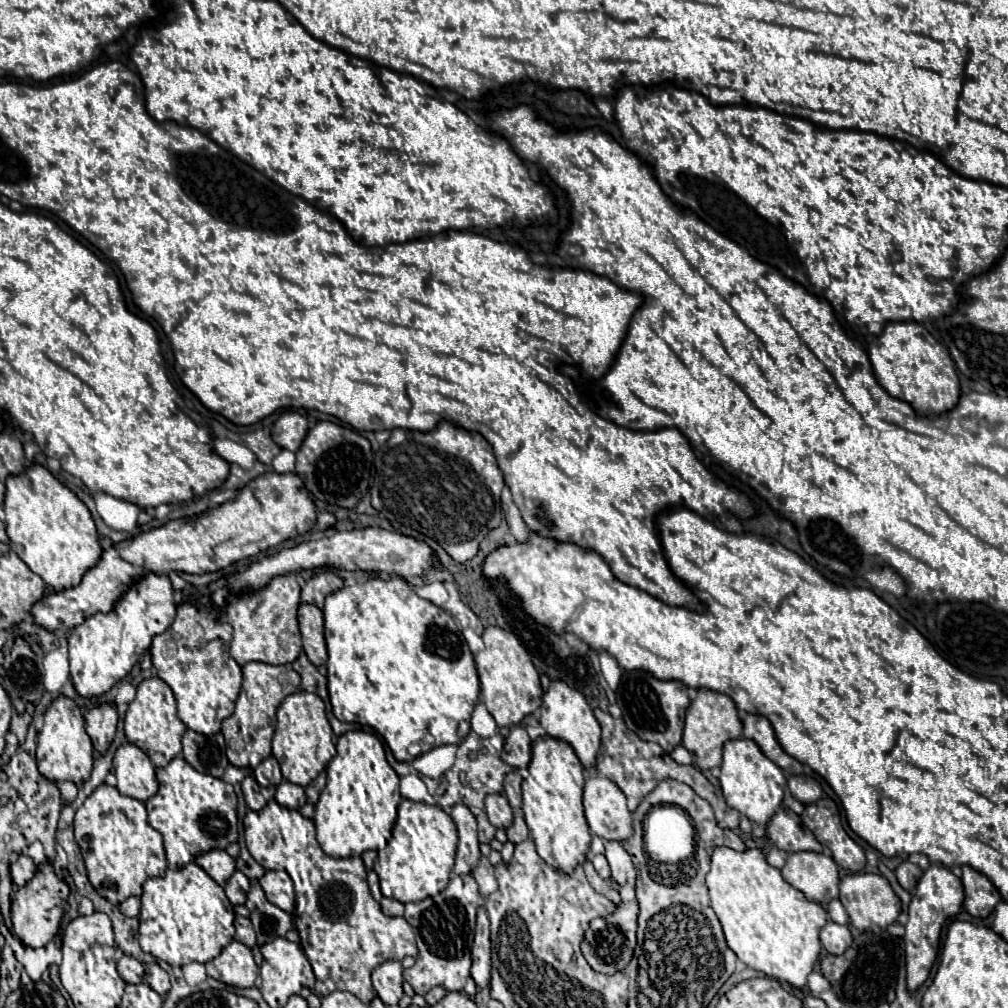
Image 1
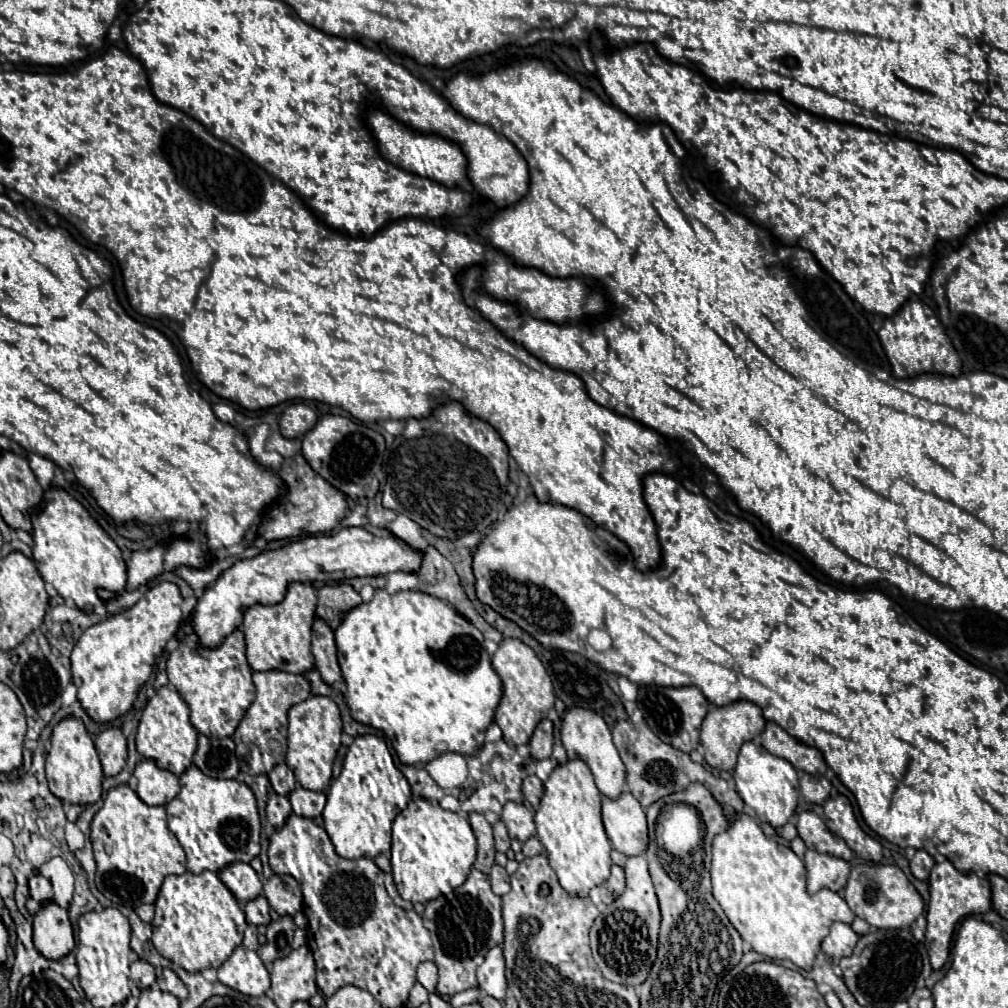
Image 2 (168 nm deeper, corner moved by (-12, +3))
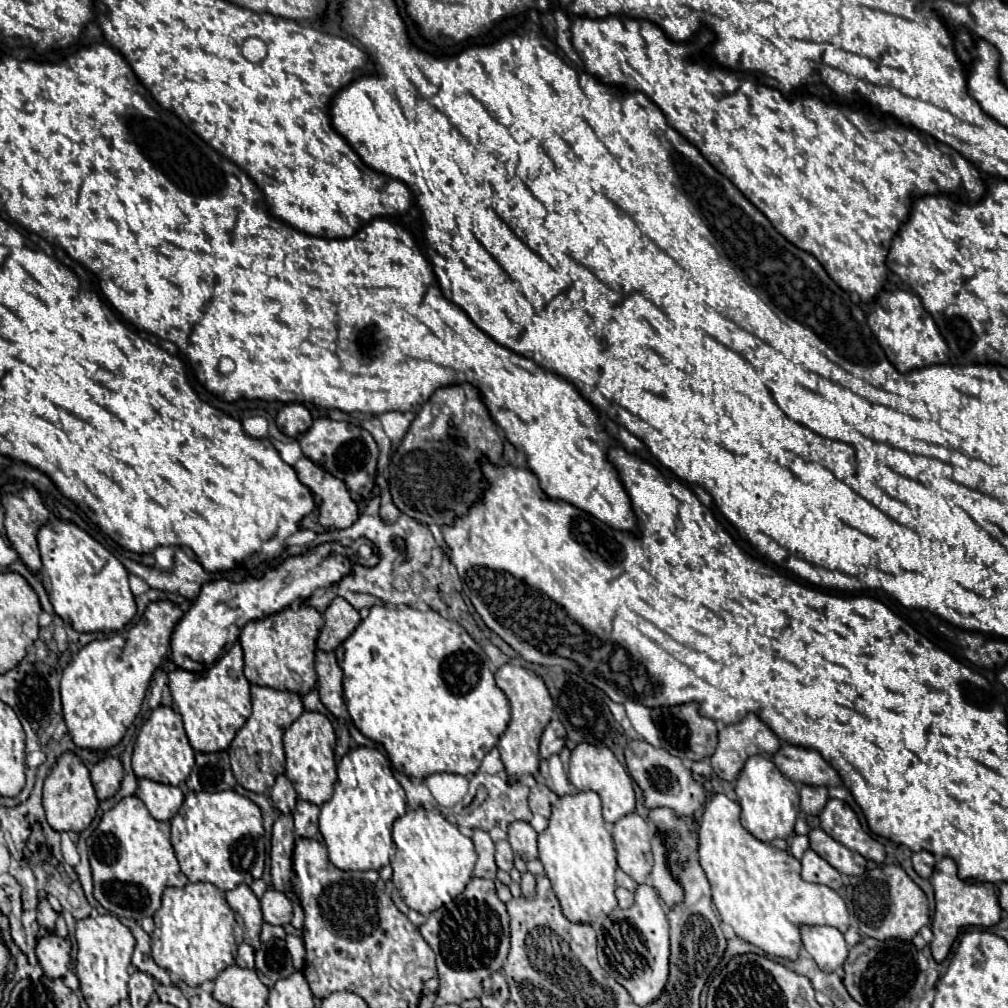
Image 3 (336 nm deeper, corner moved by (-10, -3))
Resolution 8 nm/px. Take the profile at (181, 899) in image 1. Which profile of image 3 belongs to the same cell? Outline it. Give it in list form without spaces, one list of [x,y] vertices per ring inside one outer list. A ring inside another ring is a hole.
[[[187,883],[185,887],[169,887],[163,893],[163,905],[153,915],[155,931],[151,933],[153,959],[189,987],[213,981],[223,969],[235,963],[243,930],[235,921],[231,907],[221,889],[213,883]]]

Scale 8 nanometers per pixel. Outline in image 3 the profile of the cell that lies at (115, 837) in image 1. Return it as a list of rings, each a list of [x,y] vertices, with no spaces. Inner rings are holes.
[[[135,795],[121,799],[111,811],[103,815],[95,837],[89,839],[89,863],[93,871],[93,885],[95,885],[95,899],[115,917],[131,917],[141,921],[143,917],[153,917],[161,907],[161,895],[165,887],[183,887],[189,879],[181,873],[179,861],[175,857],[173,845],[169,841],[171,827],[163,821],[157,821],[149,815],[143,801]]]

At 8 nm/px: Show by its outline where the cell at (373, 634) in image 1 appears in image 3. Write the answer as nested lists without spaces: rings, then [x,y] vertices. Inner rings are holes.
[[[375,605],[335,655],[343,669],[345,705],[355,727],[365,737],[379,741],[393,767],[407,777],[425,779],[435,773],[477,773],[483,757],[497,745],[509,725],[509,701],[495,685],[483,649],[459,623],[443,619],[433,609],[387,609]]]

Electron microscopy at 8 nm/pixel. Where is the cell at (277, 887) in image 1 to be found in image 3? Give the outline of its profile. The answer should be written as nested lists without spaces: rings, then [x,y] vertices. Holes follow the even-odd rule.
[[[269,887],[261,897],[261,911],[263,911],[263,921],[271,925],[287,925],[293,917],[291,901],[273,887]]]

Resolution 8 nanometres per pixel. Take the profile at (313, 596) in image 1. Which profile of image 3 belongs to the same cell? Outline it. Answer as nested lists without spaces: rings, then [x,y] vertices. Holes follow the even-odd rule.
[[[335,597],[333,603],[323,613],[325,625],[321,629],[321,635],[317,639],[317,647],[321,651],[335,651],[361,623],[359,611],[355,611],[345,599]]]

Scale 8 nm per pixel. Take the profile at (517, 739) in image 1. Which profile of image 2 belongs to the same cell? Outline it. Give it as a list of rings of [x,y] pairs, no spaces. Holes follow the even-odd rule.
[[[543,719],[535,731],[533,737],[529,741],[529,749],[531,749],[531,757],[535,761],[543,761],[551,757],[551,747],[553,747],[553,723],[551,719]]]

